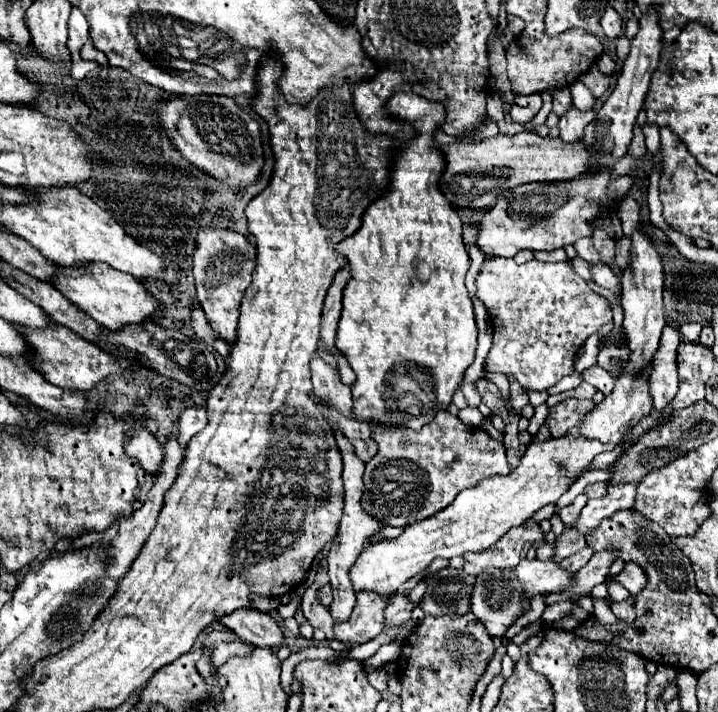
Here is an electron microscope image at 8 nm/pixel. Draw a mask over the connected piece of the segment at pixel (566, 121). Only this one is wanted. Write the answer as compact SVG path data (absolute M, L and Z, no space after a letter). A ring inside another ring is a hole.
M571 107L565 115L559 117L559 129L561 129L561 139L565 143L575 143L577 139L583 137L585 125L589 125L595 119L595 111L579 111Z

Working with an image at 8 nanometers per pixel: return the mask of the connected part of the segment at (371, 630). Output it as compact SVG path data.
M359 591L349 621L333 625L335 639L349 647L375 639L375 635L383 631L383 617L387 605L389 599L381 599L381 595L373 595L373 591Z

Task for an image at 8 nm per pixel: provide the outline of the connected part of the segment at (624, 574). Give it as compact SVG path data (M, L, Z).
M627 563L625 569L613 577L617 583L621 583L629 593L639 593L645 585L645 571L641 571L641 567L633 565L633 563Z

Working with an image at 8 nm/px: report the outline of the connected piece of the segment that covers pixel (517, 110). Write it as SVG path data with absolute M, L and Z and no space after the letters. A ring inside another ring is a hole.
M533 93L533 95L515 95L515 101L511 105L511 121L513 123L527 123L531 121L539 109L541 109L543 101L541 101L541 95L539 93Z

